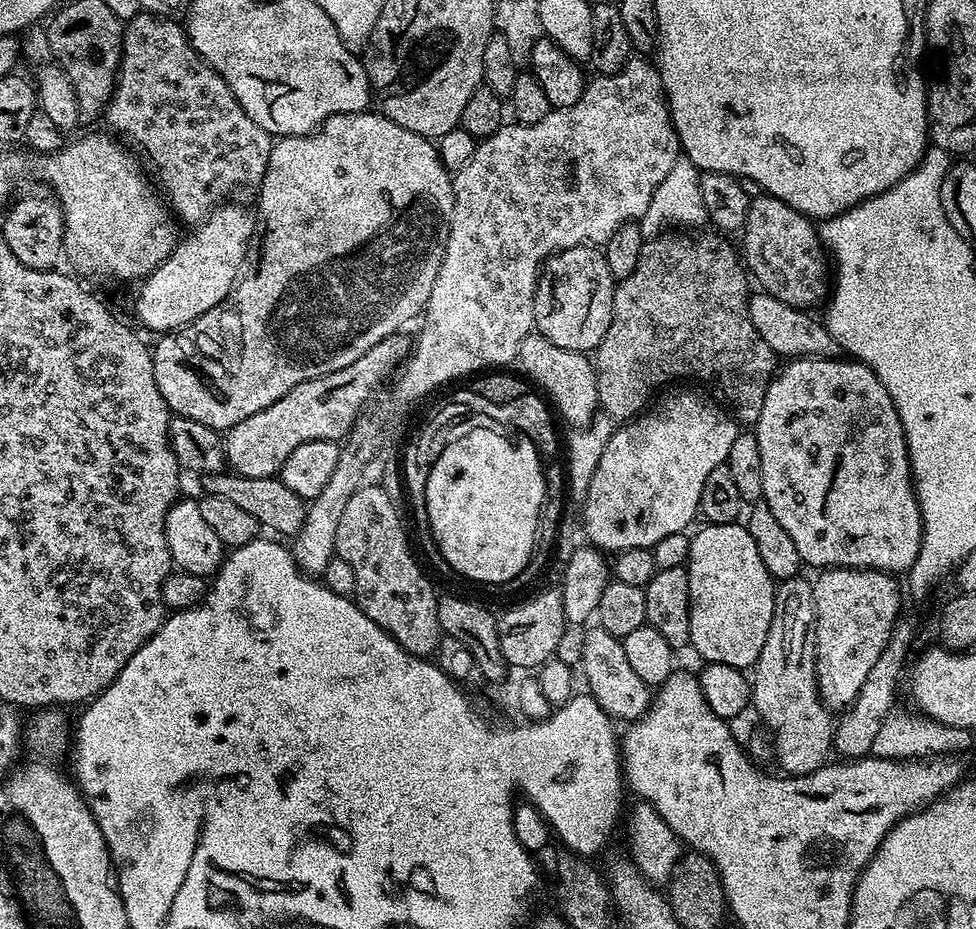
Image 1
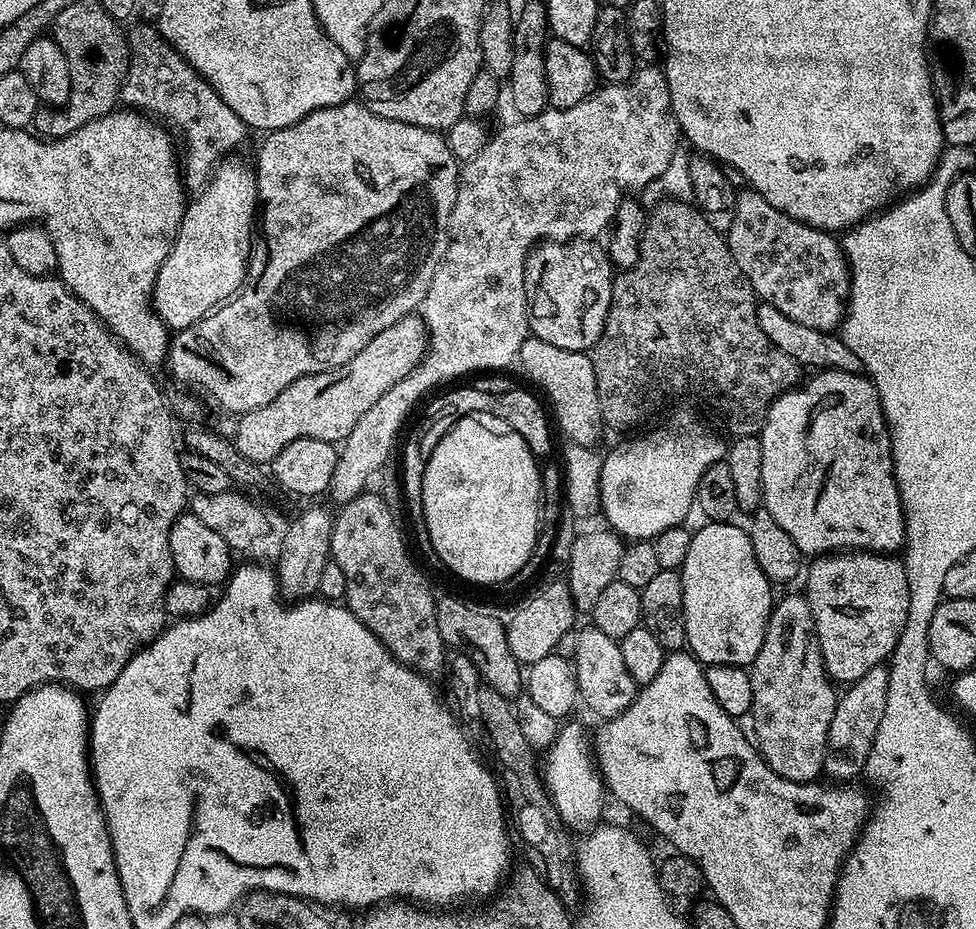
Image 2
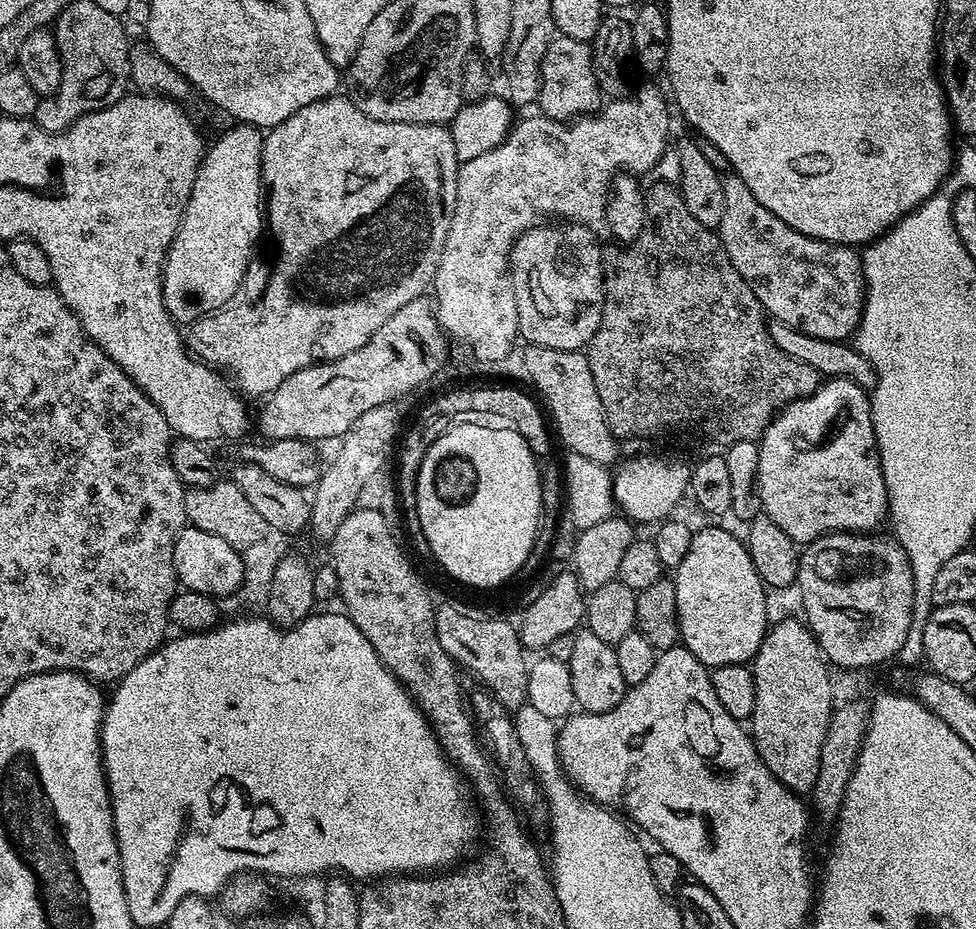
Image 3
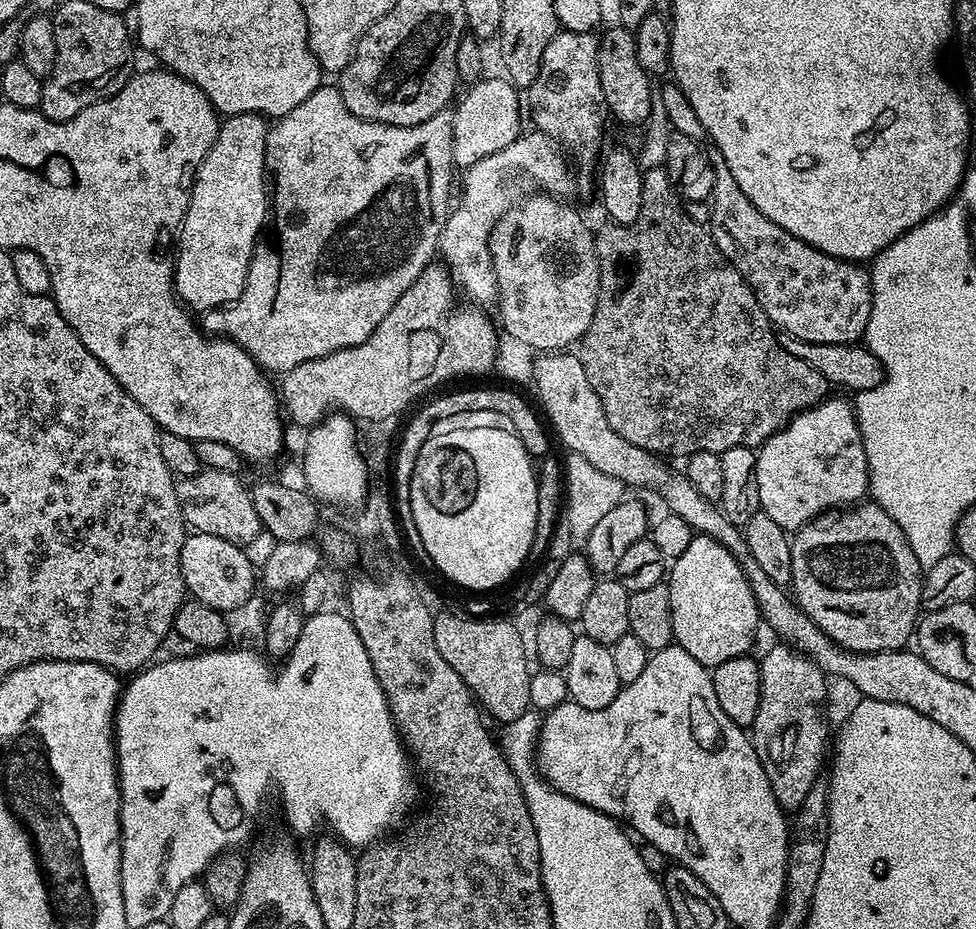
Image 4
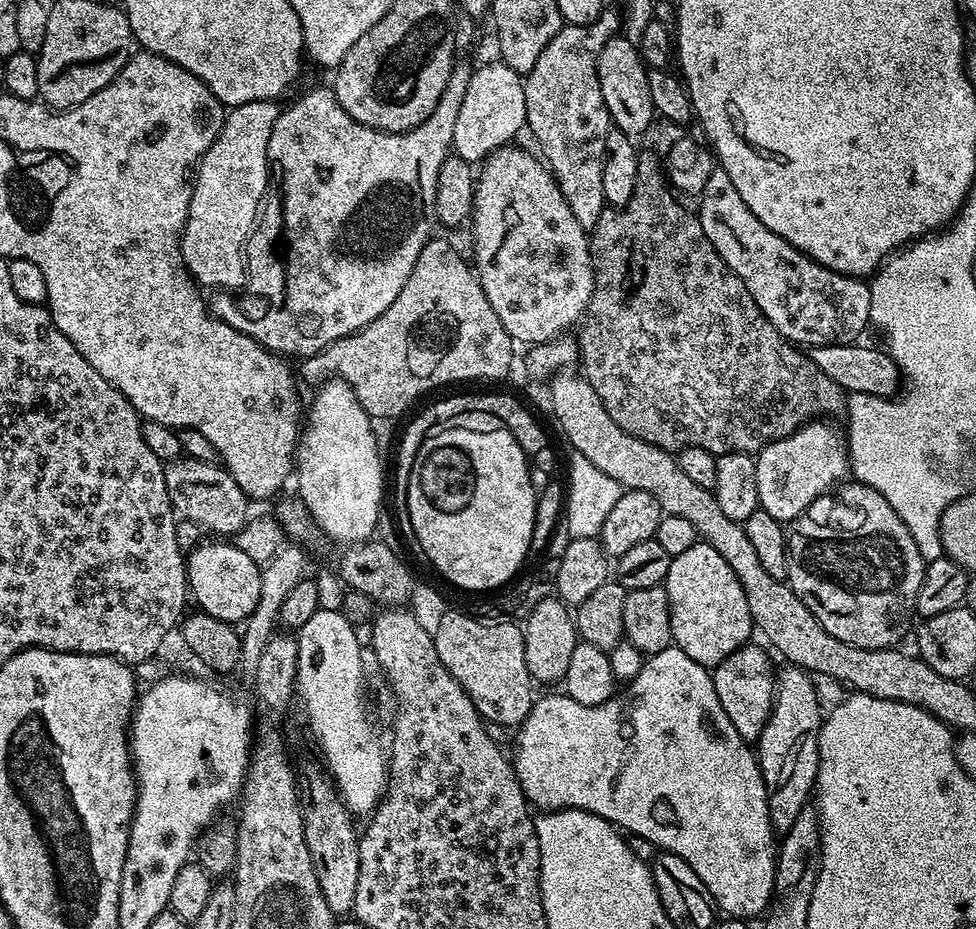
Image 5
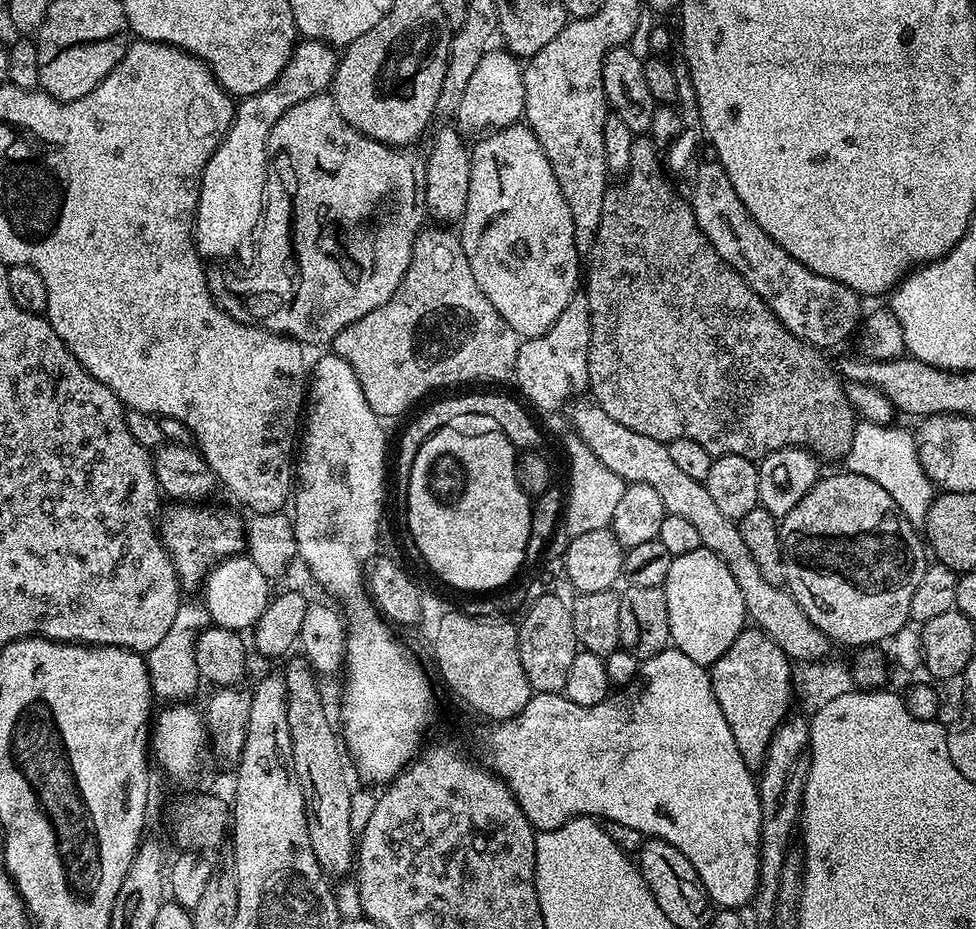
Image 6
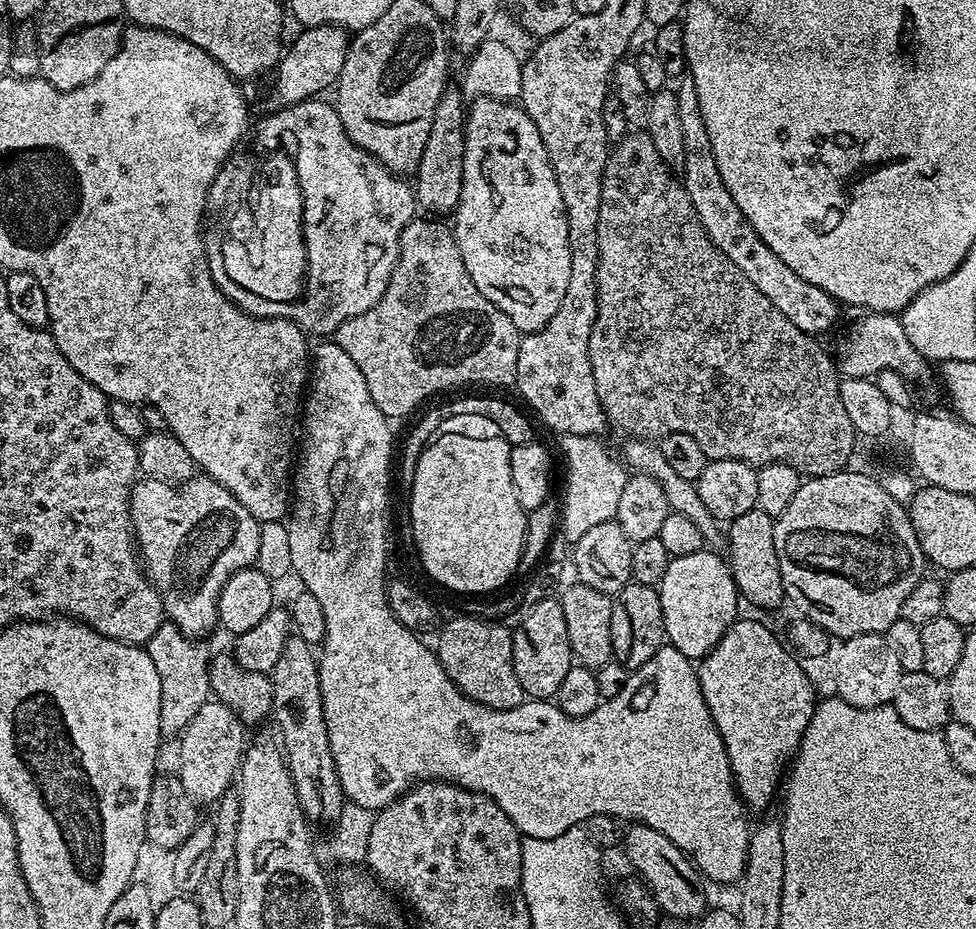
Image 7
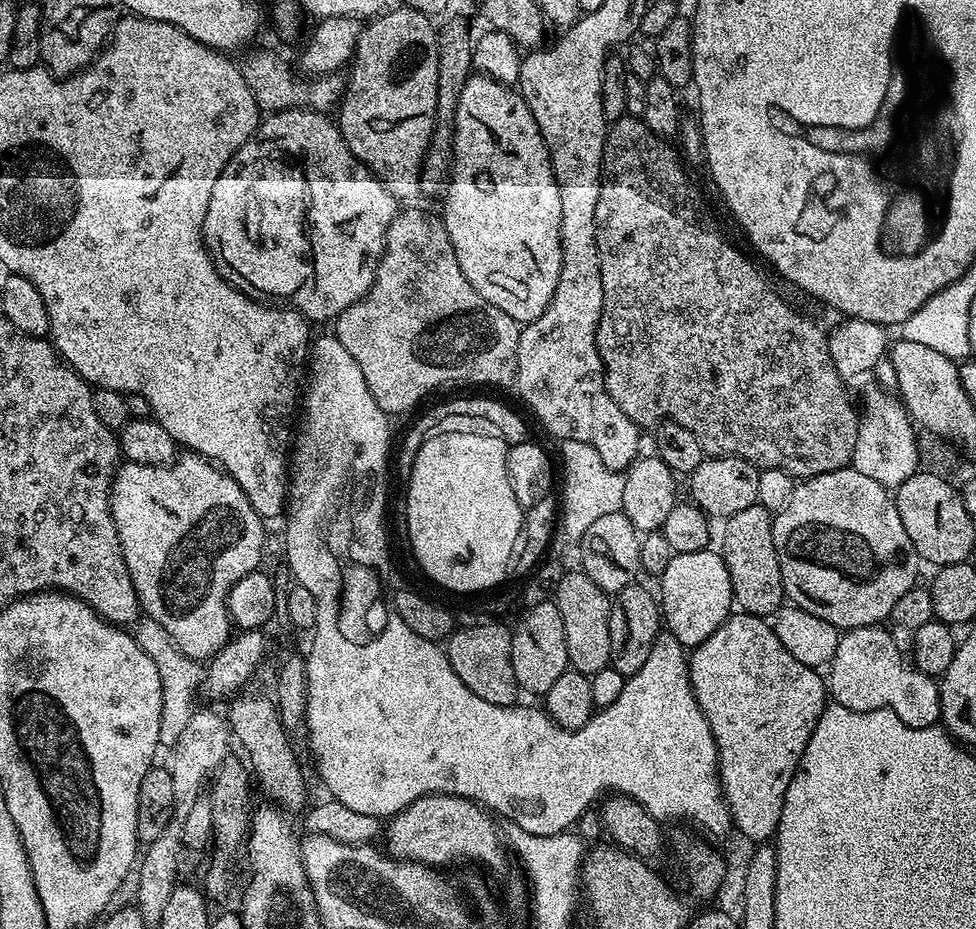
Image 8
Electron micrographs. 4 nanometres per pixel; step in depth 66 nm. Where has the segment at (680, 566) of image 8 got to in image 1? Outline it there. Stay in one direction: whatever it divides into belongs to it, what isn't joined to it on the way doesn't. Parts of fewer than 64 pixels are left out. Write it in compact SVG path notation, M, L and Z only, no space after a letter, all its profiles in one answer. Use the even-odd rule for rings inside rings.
M743 523L703 525L697 536L690 539L688 555L688 577L690 578L690 638L691 651L701 656L701 661L709 664L725 664L741 670L753 667L762 654L762 645L766 643L766 634L770 634L770 618L774 618L774 598L776 584L772 575L758 555L758 546L750 538Z

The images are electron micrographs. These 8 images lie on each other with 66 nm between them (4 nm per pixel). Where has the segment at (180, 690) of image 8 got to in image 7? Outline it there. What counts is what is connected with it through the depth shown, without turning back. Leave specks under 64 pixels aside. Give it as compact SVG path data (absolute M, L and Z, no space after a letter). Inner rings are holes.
M166 620L144 646L157 667L162 687L162 710L159 714L161 737L181 735L198 710L209 701L212 692L209 686L209 662L212 656L198 644L201 643L186 636L172 621Z

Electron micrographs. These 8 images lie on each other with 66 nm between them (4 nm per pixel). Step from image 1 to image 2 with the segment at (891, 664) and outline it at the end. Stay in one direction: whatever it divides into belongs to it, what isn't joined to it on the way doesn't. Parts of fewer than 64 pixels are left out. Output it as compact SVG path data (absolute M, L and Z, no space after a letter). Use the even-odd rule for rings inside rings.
M884 664L866 670L862 678L843 689L836 701L834 718L830 718L830 730L826 742L823 775L832 782L852 782L863 773L870 758L870 746L874 746L874 734L878 734L878 725L886 711L886 688L890 686L889 669Z

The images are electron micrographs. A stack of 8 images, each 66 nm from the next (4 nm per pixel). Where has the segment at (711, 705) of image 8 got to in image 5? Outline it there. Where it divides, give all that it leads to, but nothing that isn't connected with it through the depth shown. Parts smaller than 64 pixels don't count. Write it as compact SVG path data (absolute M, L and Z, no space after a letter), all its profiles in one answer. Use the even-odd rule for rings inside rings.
M756 642L746 643L716 665L712 672L712 681L718 694L718 702L722 702L722 710L726 710L726 718L734 722L734 730L738 730L738 734L742 734L744 740L759 741L772 712L774 667L772 668L771 658L756 645Z

